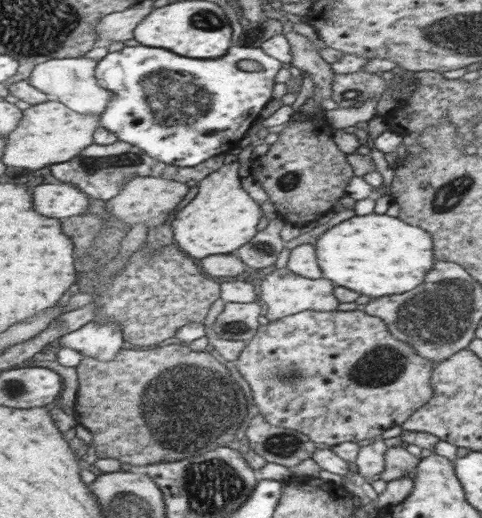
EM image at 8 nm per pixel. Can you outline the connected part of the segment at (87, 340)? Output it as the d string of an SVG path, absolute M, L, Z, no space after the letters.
M95 320L62 336L54 348L73 348L84 357L91 356L103 362L111 362L121 353L121 346L125 341L119 323L101 323Z

